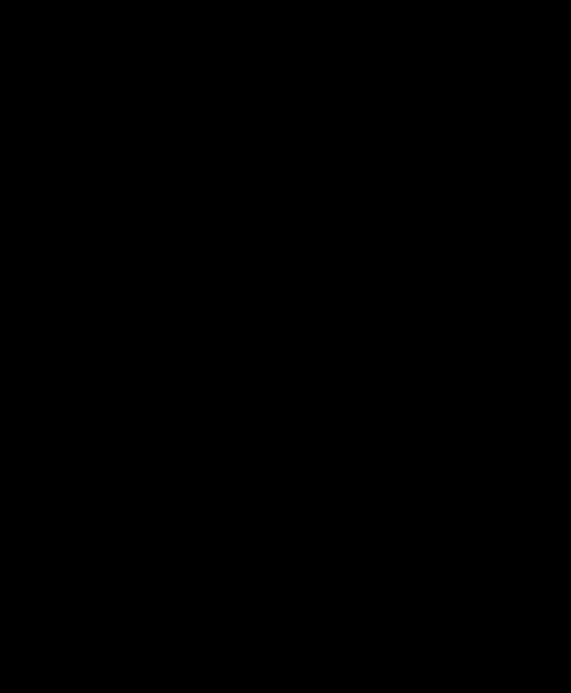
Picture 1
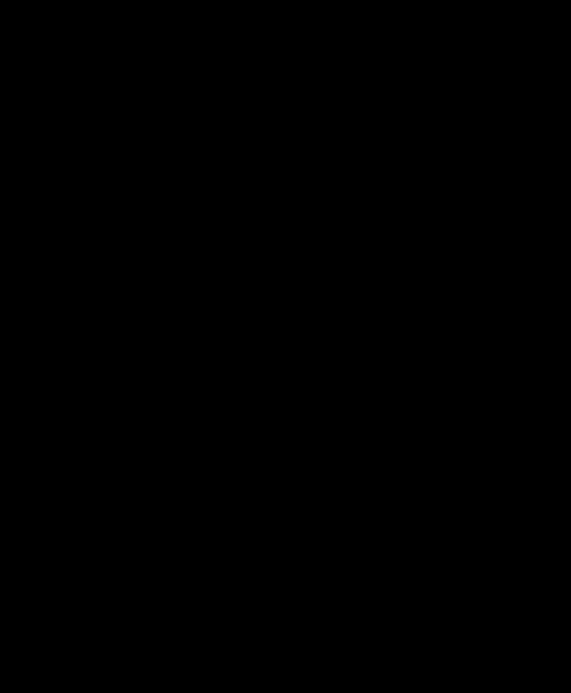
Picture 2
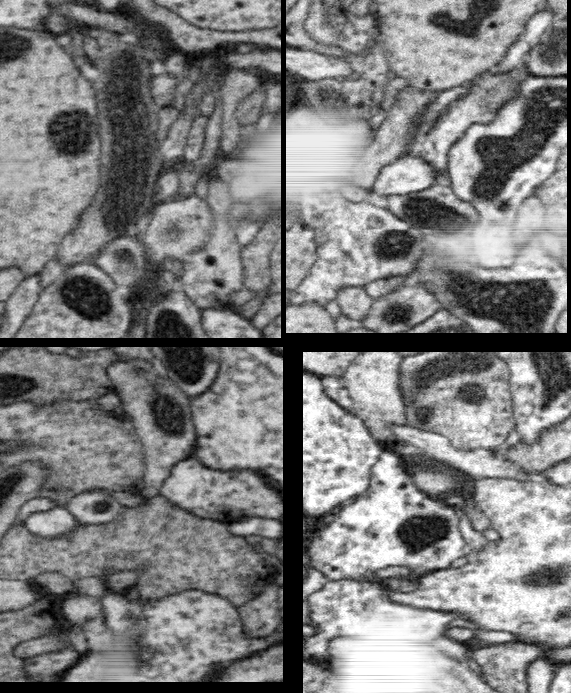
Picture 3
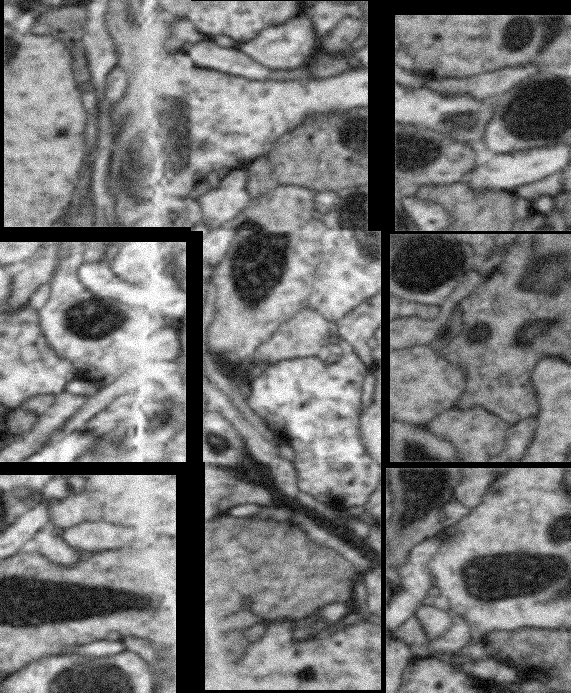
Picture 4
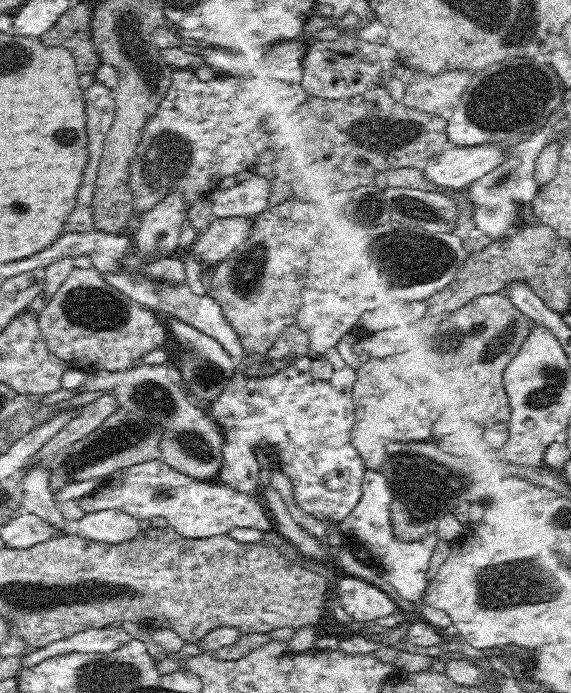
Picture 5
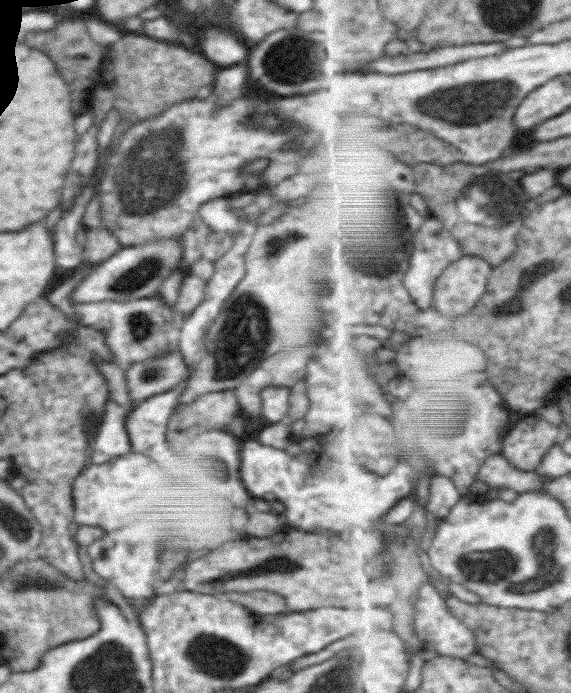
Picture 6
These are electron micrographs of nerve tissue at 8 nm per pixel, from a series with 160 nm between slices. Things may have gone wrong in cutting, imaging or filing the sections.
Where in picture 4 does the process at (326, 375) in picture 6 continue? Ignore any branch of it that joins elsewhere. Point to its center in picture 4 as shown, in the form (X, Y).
(315, 406)

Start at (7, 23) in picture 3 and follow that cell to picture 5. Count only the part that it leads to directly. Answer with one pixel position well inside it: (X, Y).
(40, 15)

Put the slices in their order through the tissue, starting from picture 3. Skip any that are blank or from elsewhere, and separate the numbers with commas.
3, 5, 4, 6

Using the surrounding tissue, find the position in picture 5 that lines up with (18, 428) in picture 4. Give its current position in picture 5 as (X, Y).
(27, 419)

